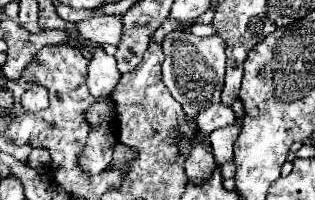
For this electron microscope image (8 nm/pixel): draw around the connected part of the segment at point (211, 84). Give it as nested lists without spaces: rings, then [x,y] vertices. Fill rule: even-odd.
[[[168,33],[164,39],[164,65],[162,65],[162,81],[168,87],[170,95],[182,105],[182,111],[188,121],[196,121],[200,111],[208,109],[214,103],[220,103],[220,93],[224,85],[226,71],[226,45],[220,37],[196,37],[188,33]]]

